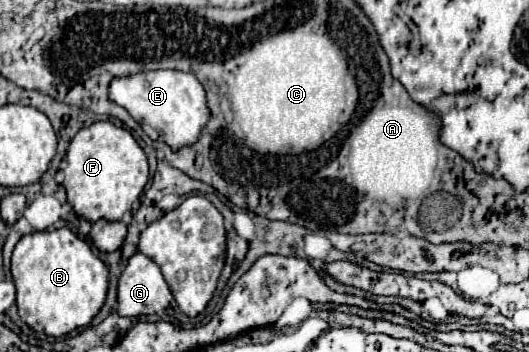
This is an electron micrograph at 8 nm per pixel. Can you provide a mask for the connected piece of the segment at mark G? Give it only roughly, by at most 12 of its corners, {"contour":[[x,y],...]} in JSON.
{"contour":[[132,255],[118,279],[122,317],[160,315],[172,293],[158,265]]}

